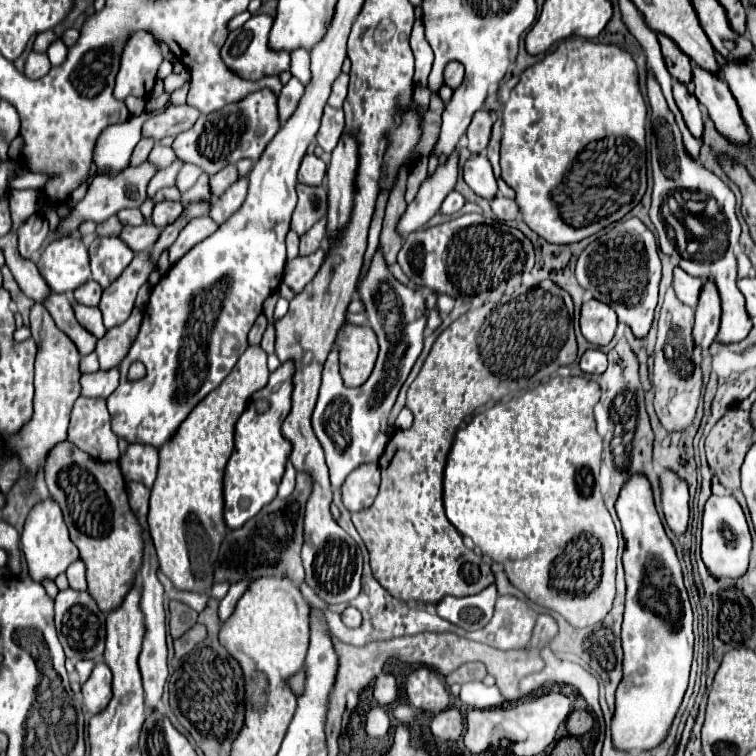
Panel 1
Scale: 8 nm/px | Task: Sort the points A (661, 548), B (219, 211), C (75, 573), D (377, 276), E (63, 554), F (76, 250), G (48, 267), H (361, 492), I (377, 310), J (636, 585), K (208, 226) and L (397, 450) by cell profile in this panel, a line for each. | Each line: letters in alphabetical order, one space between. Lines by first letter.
A J
B
C
D I
E
F G
H
K
L

